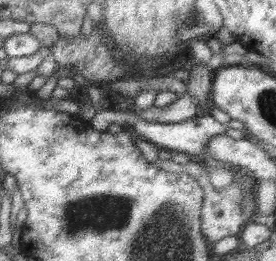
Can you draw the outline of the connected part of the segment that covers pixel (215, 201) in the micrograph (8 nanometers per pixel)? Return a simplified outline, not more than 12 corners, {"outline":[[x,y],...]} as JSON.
{"outline":[[191,158],[180,169],[205,189],[202,230],[210,245],[240,235],[247,224],[237,180],[216,189],[206,166]]}

